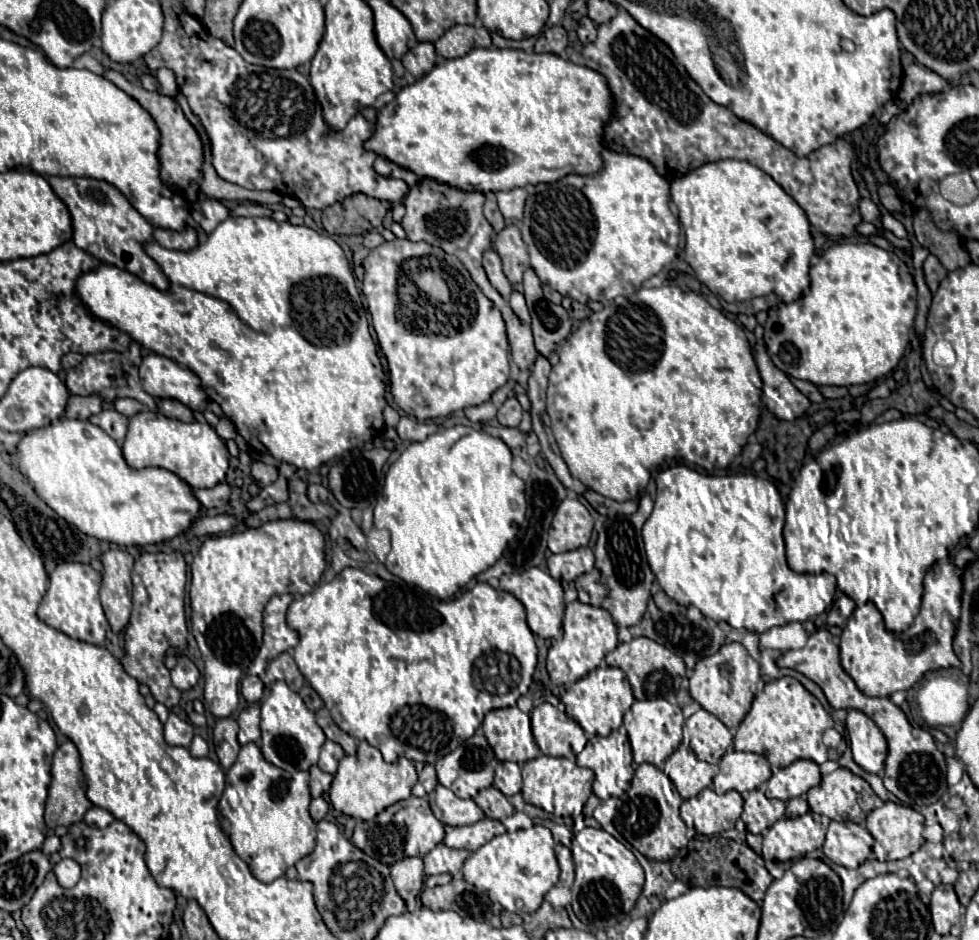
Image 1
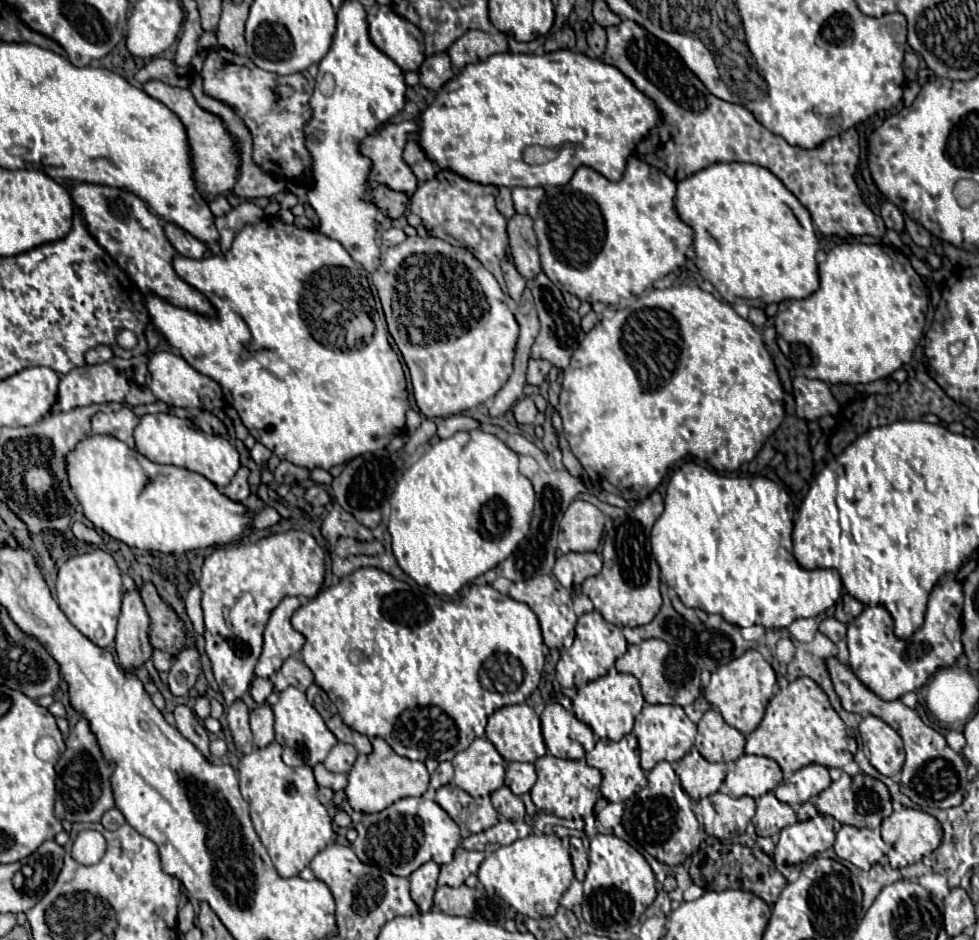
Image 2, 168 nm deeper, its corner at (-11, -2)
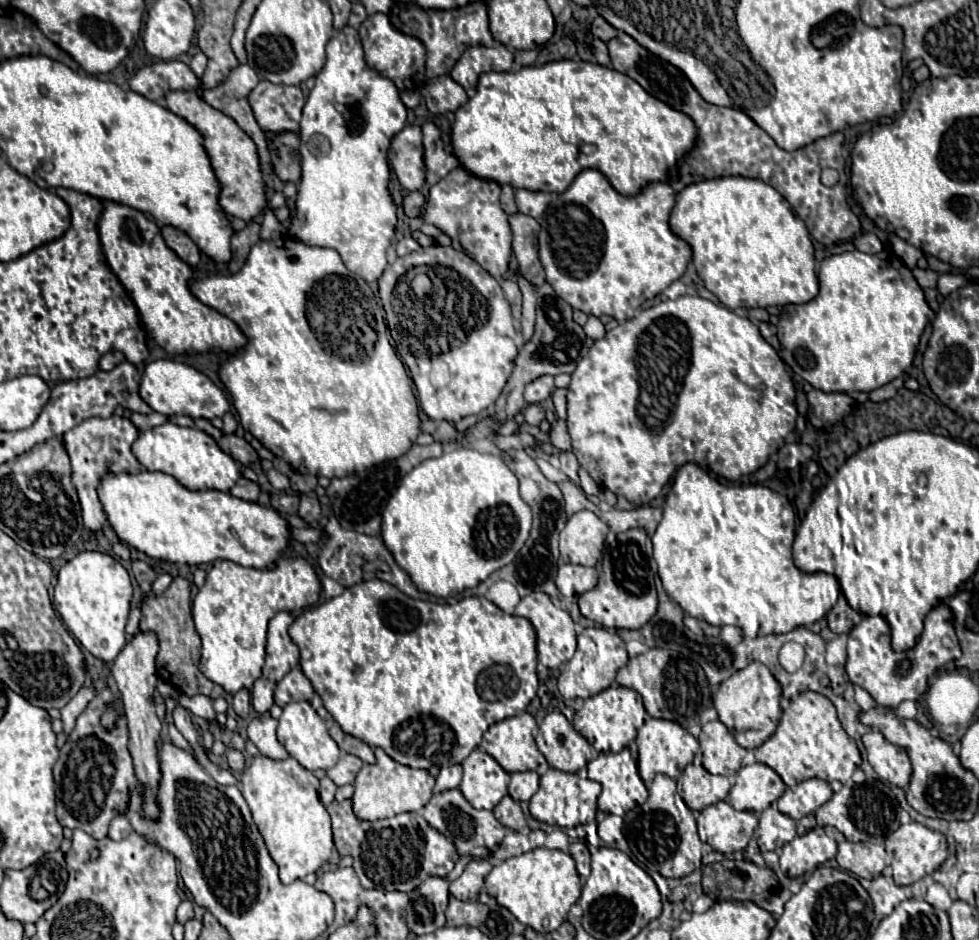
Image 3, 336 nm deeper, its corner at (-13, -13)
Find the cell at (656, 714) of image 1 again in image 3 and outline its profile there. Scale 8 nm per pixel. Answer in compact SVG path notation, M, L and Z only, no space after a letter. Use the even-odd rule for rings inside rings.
M646 717L644 725L638 729L636 743L638 743L638 773L642 775L646 785L650 785L658 773L678 779L684 767L692 763L699 749L696 737L690 735L682 725L666 719L654 719L654 717Z

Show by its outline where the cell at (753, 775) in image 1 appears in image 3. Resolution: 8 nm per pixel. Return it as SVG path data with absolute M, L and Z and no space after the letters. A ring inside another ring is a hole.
M754 763L738 769L728 803L738 811L762 813L784 793L784 789L786 785L774 769L764 763Z

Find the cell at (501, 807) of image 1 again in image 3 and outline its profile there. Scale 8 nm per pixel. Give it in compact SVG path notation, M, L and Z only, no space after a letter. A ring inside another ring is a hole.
M506 795L496 807L494 807L494 815L500 823L504 823L504 826L512 831L520 831L520 833L530 833L528 825L526 825L526 819L524 819L524 813L520 809L520 803L514 801L510 795Z

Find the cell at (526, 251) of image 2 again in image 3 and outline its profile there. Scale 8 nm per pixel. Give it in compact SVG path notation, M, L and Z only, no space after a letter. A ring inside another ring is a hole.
M514 213L508 217L514 241L512 241L512 251L518 259L518 271L524 279L528 279L534 287L540 287L544 283L544 269L538 259L538 231L540 225L536 219Z

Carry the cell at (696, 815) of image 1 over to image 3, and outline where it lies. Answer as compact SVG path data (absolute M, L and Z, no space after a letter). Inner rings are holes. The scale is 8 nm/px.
M726 801L706 807L696 821L701 841L724 855L744 849L758 827L758 817L752 811L736 811Z

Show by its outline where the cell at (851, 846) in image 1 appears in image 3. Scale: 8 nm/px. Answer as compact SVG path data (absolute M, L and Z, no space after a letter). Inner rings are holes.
M844 841L838 845L836 861L842 869L856 873L864 879L874 879L886 867L884 847L874 843L852 843Z

